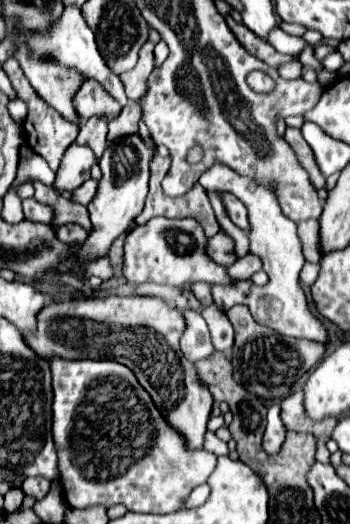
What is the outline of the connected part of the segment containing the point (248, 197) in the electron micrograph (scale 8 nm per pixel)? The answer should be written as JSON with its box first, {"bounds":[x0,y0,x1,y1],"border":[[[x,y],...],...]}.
{"bounds":[200,164,328,342],"border":[[[215,164],[208,168],[200,176],[200,184],[206,190],[226,190],[232,192],[248,210],[248,220],[250,220],[250,254],[258,256],[262,260],[262,270],[270,276],[270,282],[262,288],[256,288],[255,285],[245,285],[245,281],[233,282],[229,285],[211,285],[211,294],[214,304],[220,310],[228,310],[234,304],[244,304],[252,312],[254,320],[274,328],[276,332],[284,336],[294,336],[294,338],[306,338],[314,342],[328,342],[328,328],[326,324],[314,316],[308,308],[306,294],[300,288],[298,274],[304,264],[300,240],[296,236],[296,224],[286,218],[280,210],[280,204],[276,202],[276,196],[272,190],[266,186],[260,186],[256,180],[248,180],[236,173],[224,164]]]}

